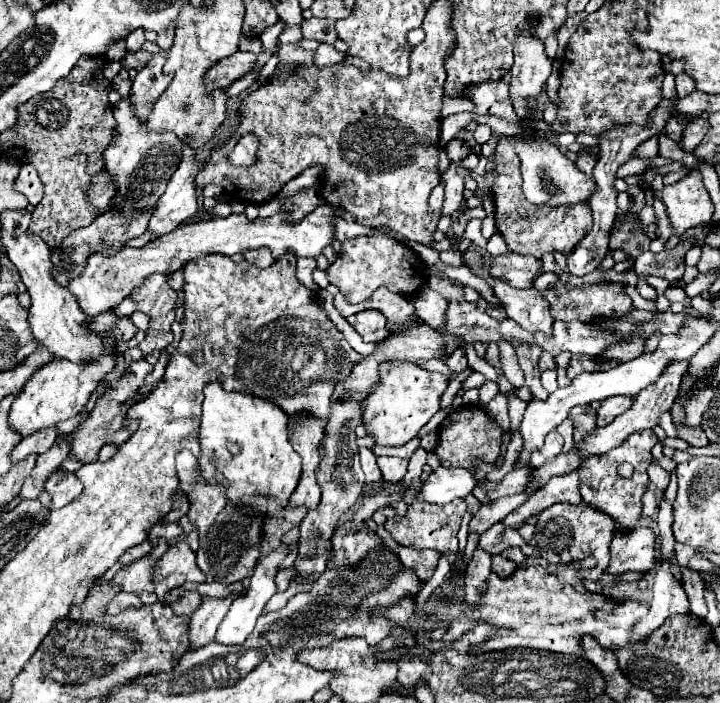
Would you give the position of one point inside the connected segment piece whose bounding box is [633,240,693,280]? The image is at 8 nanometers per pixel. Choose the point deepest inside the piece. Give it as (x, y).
(668, 264)

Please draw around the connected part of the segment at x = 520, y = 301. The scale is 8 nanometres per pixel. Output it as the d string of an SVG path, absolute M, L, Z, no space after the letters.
M495 280L493 294L505 304L507 316L523 330L551 334L555 320L549 312L547 300L537 290L515 290L507 286L507 282Z

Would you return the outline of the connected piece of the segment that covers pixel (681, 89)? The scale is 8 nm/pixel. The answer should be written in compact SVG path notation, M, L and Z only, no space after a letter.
M675 76L675 88L677 88L677 96L683 98L695 90L695 80L691 76Z

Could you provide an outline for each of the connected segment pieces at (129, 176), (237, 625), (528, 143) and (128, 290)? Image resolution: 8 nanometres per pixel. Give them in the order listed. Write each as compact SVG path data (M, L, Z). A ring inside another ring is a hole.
M121 98L117 104L113 104L113 116L115 116L115 132L117 134L113 136L109 148L103 152L105 168L119 186L119 194L115 196L115 202L111 204L111 208L149 210L161 198L169 178L177 170L183 144L171 132L149 130L147 124L135 114L129 98ZM129 200L135 202L135 208Z
M281 542L275 550L271 550L265 558L259 560L259 564L255 566L255 574L251 576L251 584L249 584L249 588L247 588L247 594L245 594L243 598L237 598L237 600L231 604L231 608L229 608L229 612L227 612L227 616L225 616L225 620L221 622L221 626L219 626L219 630L217 630L217 642L221 642L221 644L241 644L241 642L245 642L245 638L253 632L255 620L261 616L265 604L267 604L267 602L271 600L271 596L277 592L275 576L277 576L277 572L279 572L279 568L281 568L283 560L287 558L287 554L289 554L289 544Z
M505 80L497 82L481 82L481 84L469 84L463 94L475 104L475 110L471 112L475 124L485 124L491 128L493 138L507 138L513 144L513 150L521 162L521 178L523 178L523 194L533 204L547 204L547 206L575 206L575 204L587 204L591 194L597 190L597 184L593 176L583 174L561 150L555 142L551 142L547 136L539 136L533 128L535 120L535 98L527 98L527 116L519 116L513 108L513 98L509 96L509 84ZM549 186L555 188L555 192L549 190Z
M327 204L319 206L313 214L307 214L301 222L291 224L285 214L275 214L267 220L249 220L245 214L229 214L227 218L209 218L209 220L197 220L187 222L183 226L177 226L171 234L159 236L155 242L143 246L143 248L123 248L115 254L95 254L91 256L91 262L87 262L87 270L71 282L69 290L75 294L81 310L87 316L97 316L109 310L115 310L125 298L129 298L135 290L139 290L151 274L171 274L181 270L185 264L195 262L199 258L205 258L209 254L225 254L233 256L237 252L255 250L261 246L267 246L275 258L281 258L285 252L291 252L295 256L307 256L317 258L325 246L329 246L335 238L331 220L335 220L335 210Z

